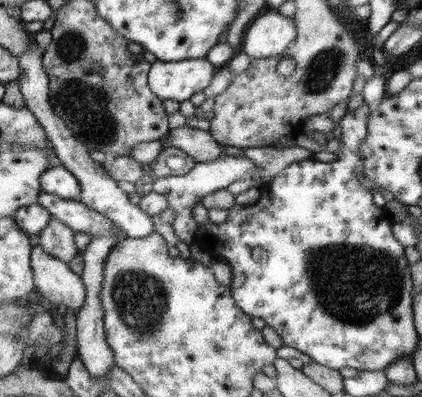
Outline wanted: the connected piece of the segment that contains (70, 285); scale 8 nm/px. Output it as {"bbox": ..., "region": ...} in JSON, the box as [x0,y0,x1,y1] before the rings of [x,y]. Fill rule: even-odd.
{"bbox":[30,246,86,316],"region":[[[40,246],[31,251],[30,265],[34,275],[34,287],[54,306],[65,305],[77,316],[86,300],[86,285],[81,275],[72,270],[65,261],[46,253]]]}

